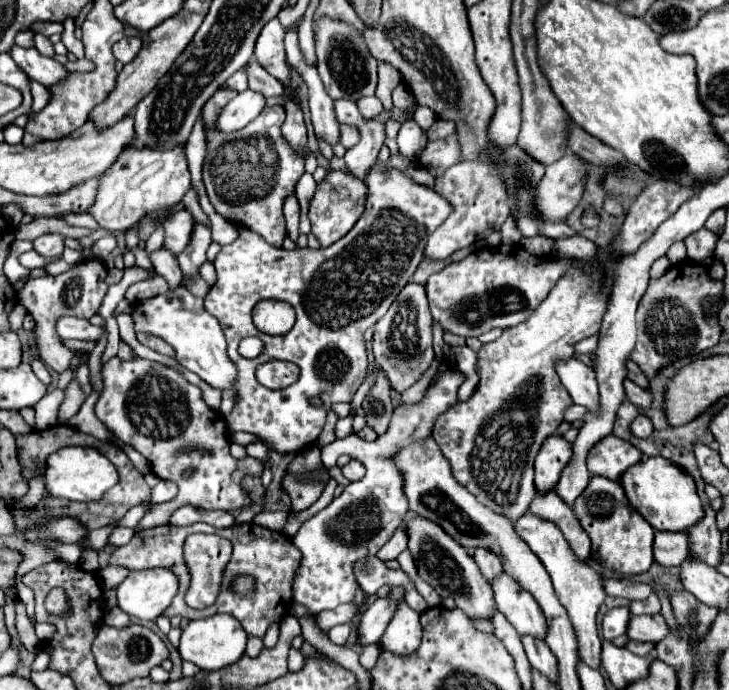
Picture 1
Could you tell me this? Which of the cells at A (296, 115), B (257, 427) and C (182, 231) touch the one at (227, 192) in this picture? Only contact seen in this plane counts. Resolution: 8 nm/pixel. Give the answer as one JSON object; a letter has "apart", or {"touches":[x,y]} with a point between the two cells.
{"A":{"touches":[286,138]},"B":{"touches":[260,235]},"C":"apart"}

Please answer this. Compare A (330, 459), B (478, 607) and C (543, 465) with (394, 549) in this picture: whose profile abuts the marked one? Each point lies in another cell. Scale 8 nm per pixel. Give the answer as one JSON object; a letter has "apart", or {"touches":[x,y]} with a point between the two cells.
{"A":{"touches":[390,537]},"B":{"touches":[406,535]},"C":"apart"}

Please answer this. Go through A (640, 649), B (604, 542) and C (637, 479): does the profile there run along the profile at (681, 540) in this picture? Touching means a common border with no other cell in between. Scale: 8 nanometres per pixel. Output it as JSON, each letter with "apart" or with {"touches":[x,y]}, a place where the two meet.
{"A":"apart","B":{"touches":[652,547]},"C":{"touches":[672,531]}}

